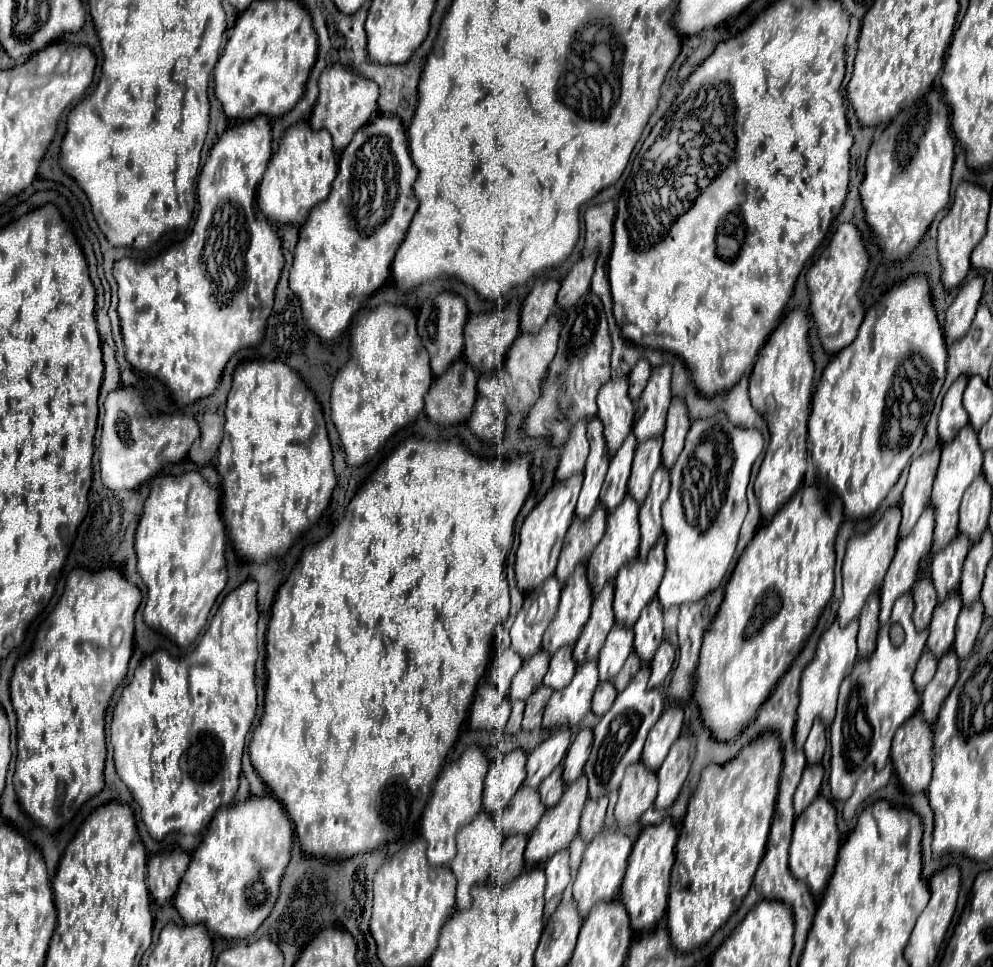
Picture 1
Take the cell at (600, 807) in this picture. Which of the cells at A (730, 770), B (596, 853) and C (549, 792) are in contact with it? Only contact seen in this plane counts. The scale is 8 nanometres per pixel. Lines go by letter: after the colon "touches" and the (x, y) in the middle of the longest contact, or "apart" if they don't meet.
A: apart
B: touches (596, 835)
C: apart

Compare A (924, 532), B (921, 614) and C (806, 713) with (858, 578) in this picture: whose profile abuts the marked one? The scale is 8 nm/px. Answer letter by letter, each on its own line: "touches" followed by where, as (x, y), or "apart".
A: touches (889, 565)
B: apart
C: touches (845, 624)

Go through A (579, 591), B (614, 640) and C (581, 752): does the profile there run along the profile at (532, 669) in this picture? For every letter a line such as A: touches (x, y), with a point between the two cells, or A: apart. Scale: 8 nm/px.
A: touches (546, 651)
B: apart
C: apart

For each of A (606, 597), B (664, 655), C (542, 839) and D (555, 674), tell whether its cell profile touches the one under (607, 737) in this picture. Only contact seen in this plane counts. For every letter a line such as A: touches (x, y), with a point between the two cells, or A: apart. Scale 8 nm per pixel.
A: apart
B: touches (649, 678)
C: touches (587, 785)
D: apart

